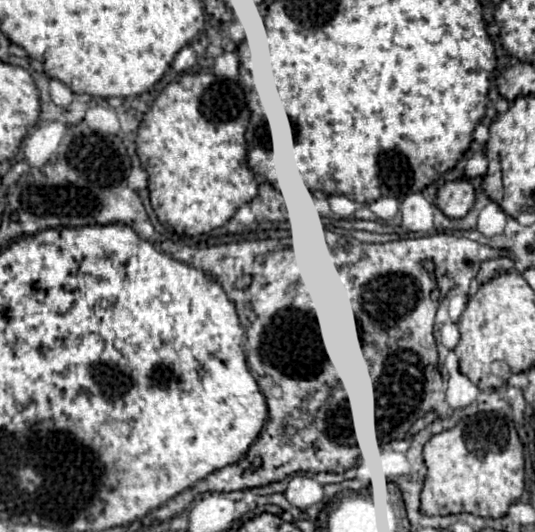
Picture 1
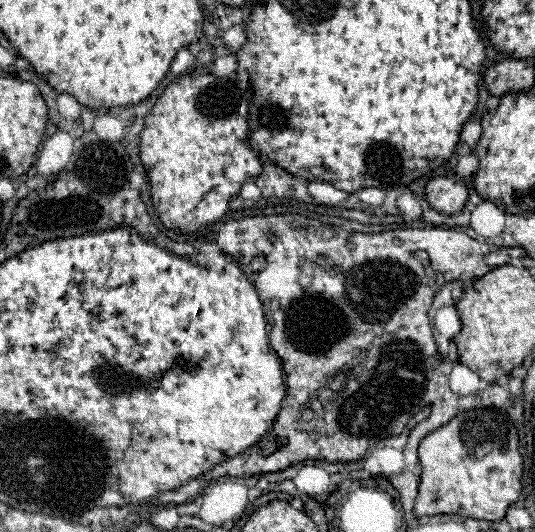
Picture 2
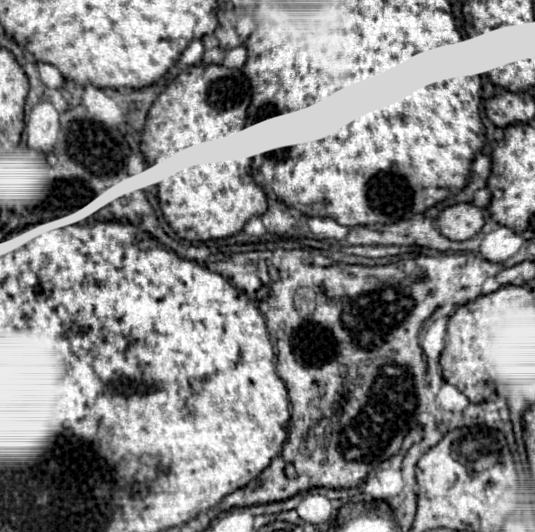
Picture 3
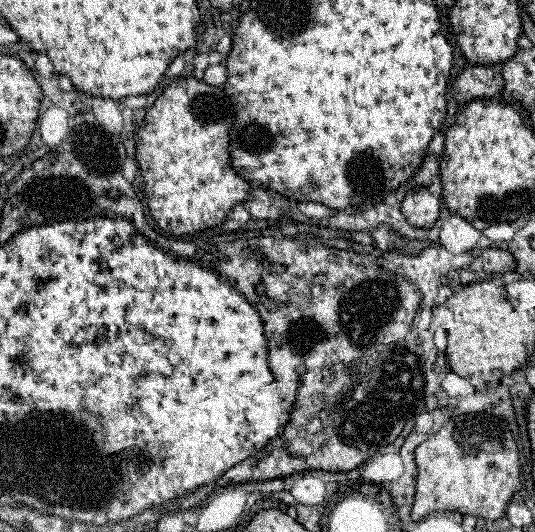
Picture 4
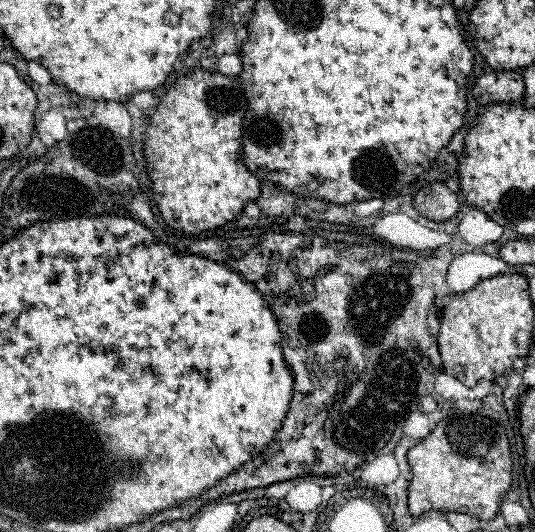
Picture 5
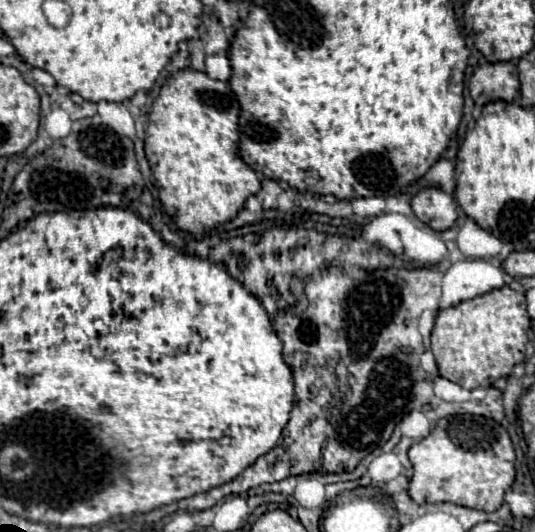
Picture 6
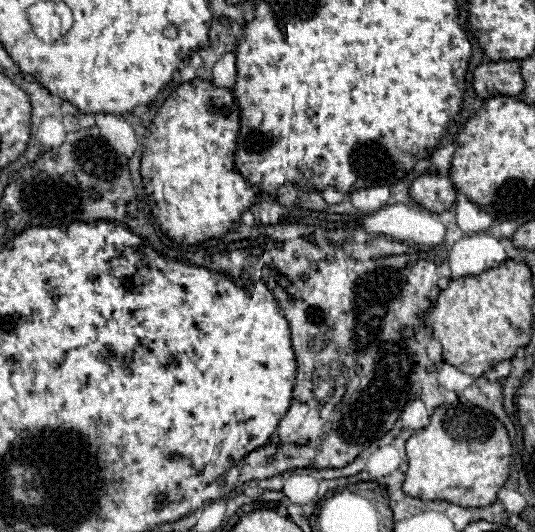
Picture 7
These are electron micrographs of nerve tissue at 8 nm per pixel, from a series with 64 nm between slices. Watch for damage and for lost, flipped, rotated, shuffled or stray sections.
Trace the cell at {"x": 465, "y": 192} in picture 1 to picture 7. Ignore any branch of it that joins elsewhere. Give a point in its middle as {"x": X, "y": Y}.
{"x": 436, "y": 194}

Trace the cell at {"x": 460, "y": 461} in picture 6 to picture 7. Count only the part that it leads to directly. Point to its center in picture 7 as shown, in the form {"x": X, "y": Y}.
{"x": 464, "y": 456}

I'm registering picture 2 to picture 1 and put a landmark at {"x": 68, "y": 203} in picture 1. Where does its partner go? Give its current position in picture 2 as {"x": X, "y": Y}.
{"x": 75, "y": 215}

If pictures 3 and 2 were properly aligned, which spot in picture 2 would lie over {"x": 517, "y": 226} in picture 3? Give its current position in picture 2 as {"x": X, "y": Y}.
{"x": 498, "y": 202}

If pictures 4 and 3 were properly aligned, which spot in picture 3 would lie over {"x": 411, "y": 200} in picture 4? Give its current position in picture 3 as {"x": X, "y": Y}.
{"x": 445, "y": 216}

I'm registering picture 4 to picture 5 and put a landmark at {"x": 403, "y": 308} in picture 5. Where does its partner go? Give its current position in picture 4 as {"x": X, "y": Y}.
{"x": 391, "y": 314}

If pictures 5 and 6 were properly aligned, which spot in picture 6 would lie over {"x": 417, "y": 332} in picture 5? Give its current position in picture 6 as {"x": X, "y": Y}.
{"x": 411, "y": 340}

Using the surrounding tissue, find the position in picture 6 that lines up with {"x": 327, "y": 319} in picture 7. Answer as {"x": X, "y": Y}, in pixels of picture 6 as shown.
{"x": 319, "y": 335}

